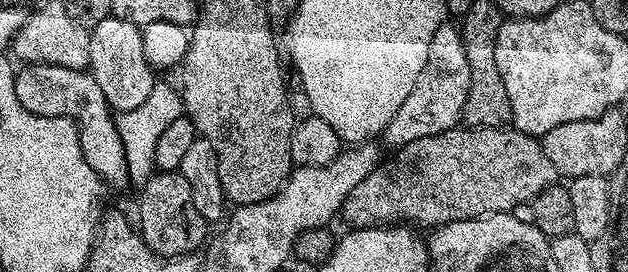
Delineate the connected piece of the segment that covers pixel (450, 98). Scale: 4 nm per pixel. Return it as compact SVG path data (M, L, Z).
M454 22L442 23L429 45L429 57L425 69L417 77L413 93L401 101L401 109L393 113L393 121L381 133L381 139L398 149L421 137L433 137L433 133L448 131L462 120L463 106L471 88L469 57L465 57L463 33Z

